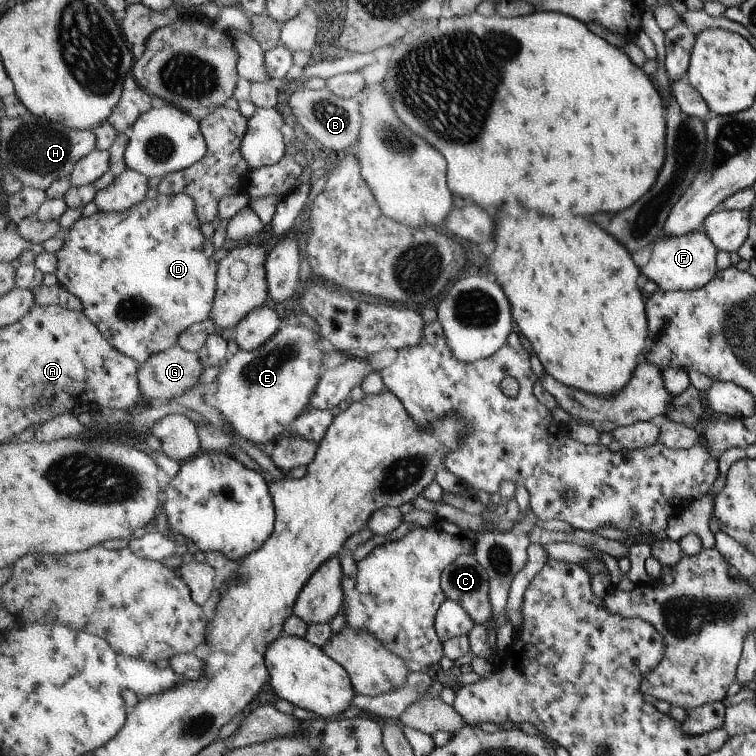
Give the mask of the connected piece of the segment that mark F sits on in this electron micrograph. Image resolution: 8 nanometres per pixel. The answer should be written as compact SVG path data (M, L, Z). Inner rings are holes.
M700 232L679 237L658 238L650 254L650 260L642 272L656 282L658 288L667 291L693 291L708 285L716 274L716 247L709 236Z

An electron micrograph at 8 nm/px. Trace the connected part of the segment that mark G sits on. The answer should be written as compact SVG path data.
M180 344L157 354L147 363L141 363L140 378L144 402L161 405L170 402L176 396L184 396L188 390L192 390L194 386L198 386L202 382L202 374L205 369L201 354L186 350Z

